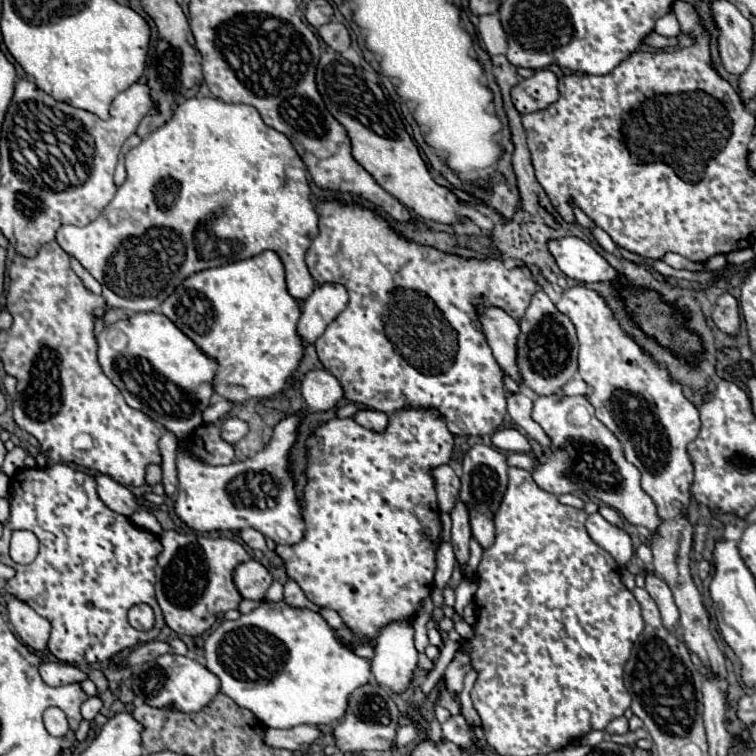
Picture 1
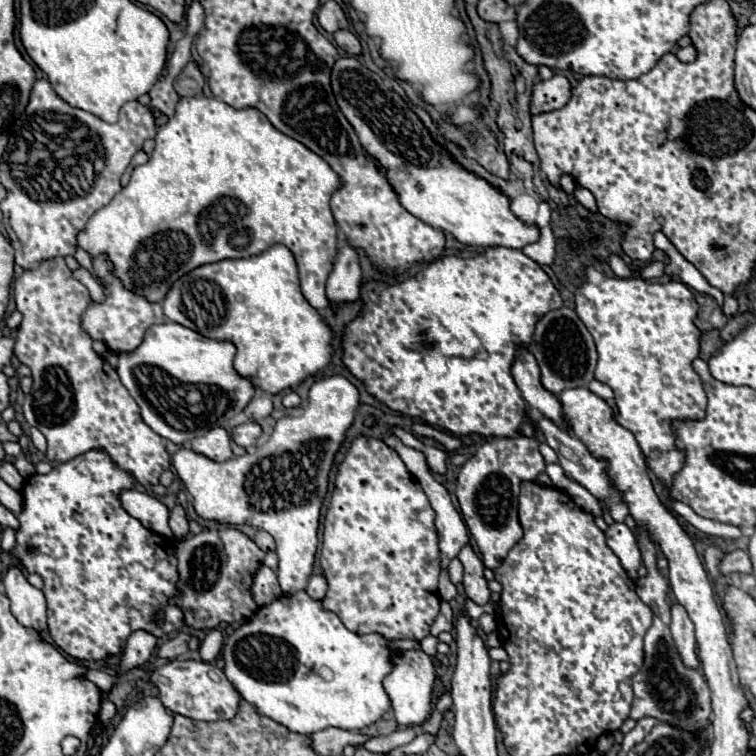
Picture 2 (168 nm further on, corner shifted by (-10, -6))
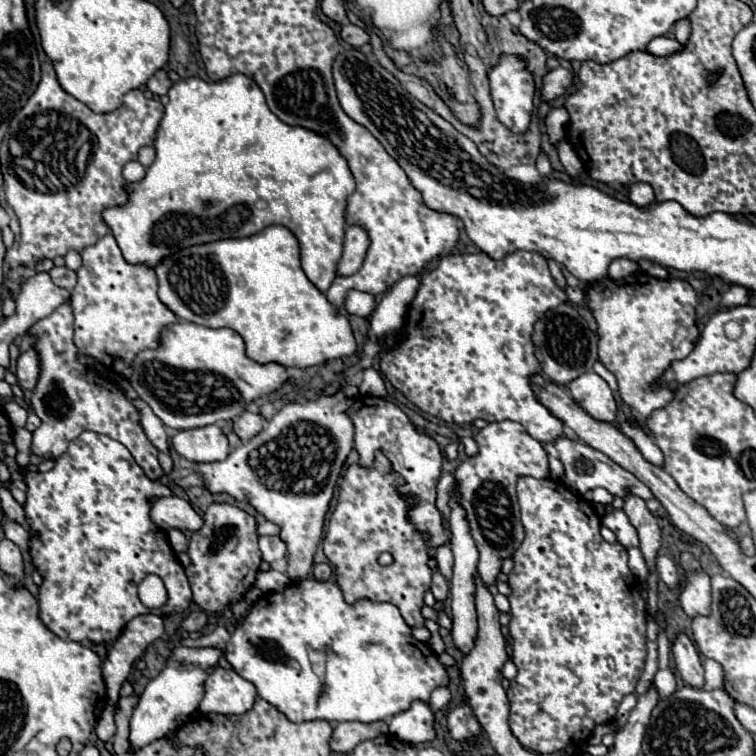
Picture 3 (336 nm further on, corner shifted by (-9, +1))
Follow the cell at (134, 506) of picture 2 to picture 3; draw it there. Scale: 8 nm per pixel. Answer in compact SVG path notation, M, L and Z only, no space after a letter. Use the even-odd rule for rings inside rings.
M161 497L153 501L151 519L163 531L179 529L179 531L199 531L203 525L203 517L191 507L189 501L181 497Z

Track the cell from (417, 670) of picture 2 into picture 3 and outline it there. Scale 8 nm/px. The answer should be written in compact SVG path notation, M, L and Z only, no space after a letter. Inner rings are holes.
M415 701L411 709L393 715L389 731L407 745L429 743L435 739L435 717L427 703Z

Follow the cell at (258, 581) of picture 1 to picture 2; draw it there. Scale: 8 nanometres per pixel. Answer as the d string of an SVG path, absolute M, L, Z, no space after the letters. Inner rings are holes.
M262 564L262 568L258 568L258 572L254 574L254 584L252 584L252 596L256 600L258 606L266 606L270 602L274 602L278 596L282 596L276 572L270 570L268 566Z

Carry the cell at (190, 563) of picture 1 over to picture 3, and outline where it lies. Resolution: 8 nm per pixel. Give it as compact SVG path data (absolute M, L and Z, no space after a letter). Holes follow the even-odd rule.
M211 503L203 513L205 525L193 533L189 543L191 567L187 579L191 583L193 601L207 613L223 611L243 599L245 591L255 583L261 565L261 551L257 547L257 521L237 505Z

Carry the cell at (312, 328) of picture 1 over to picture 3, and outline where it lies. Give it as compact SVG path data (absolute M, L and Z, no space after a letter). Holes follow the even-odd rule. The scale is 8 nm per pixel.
M347 225L345 249L337 267L337 275L353 275L361 267L367 249L369 249L369 235L365 233L365 229L361 229L361 225Z

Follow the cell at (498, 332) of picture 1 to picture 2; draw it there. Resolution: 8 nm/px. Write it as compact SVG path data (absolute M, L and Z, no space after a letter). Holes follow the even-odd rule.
M518 346L518 350L516 350L516 360L512 364L512 376L514 376L516 386L522 392L524 400L534 410L538 410L542 416L550 418L558 426L566 428L566 422L562 418L562 406L560 406L558 398L552 392L544 390L544 386L540 384L538 364L526 346Z

